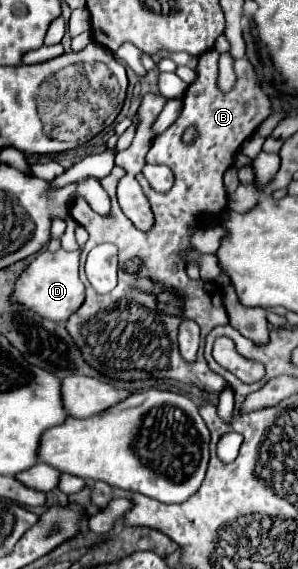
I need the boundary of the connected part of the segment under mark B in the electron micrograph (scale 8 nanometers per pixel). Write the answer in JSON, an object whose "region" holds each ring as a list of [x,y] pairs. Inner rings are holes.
{"region":[[[209,50],[203,56],[199,56],[195,68],[197,78],[193,84],[189,84],[185,92],[181,116],[167,128],[167,132],[155,136],[147,152],[147,160],[151,160],[151,164],[165,164],[171,168],[171,172],[175,174],[173,188],[165,194],[157,194],[147,184],[145,176],[137,174],[137,182],[141,184],[153,208],[155,226],[149,232],[141,232],[133,226],[133,222],[125,214],[121,214],[115,196],[115,186],[125,176],[125,170],[119,166],[115,166],[111,174],[99,180],[113,204],[113,216],[109,220],[95,214],[85,202],[85,198],[75,198],[69,208],[71,218],[89,232],[89,240],[81,250],[81,280],[85,284],[85,302],[73,314],[71,318],[73,324],[69,322],[67,328],[73,340],[77,340],[77,346],[81,348],[85,360],[93,368],[115,380],[173,378],[185,384],[193,384],[209,394],[219,394],[229,386],[221,376],[217,376],[207,366],[203,358],[203,346],[199,348],[195,362],[185,362],[179,354],[177,342],[163,342],[163,340],[177,340],[179,324],[183,320],[193,320],[199,324],[201,342],[205,342],[205,336],[215,326],[229,322],[225,306],[221,302],[221,288],[217,284],[205,284],[203,280],[191,280],[185,272],[185,260],[181,254],[193,248],[191,232],[197,228],[201,216],[221,216],[221,212],[225,212],[227,192],[223,188],[223,174],[231,166],[241,142],[247,136],[251,136],[273,112],[271,100],[259,88],[255,70],[245,58],[235,60],[233,64],[237,76],[235,86],[229,92],[221,92],[217,88],[219,78],[217,58],[219,58],[217,50]],[[189,126],[195,128],[197,136],[191,144],[185,144],[183,134]],[[101,242],[111,242],[119,248],[119,284],[115,286],[113,292],[105,296],[97,294],[91,288],[83,268],[89,250]],[[143,280],[149,280],[147,282],[149,286],[145,284],[143,288]],[[163,294],[167,294],[169,298],[163,298]],[[135,324],[137,332],[141,334],[145,326],[151,326],[151,338],[145,338],[151,342],[135,342]]]}

